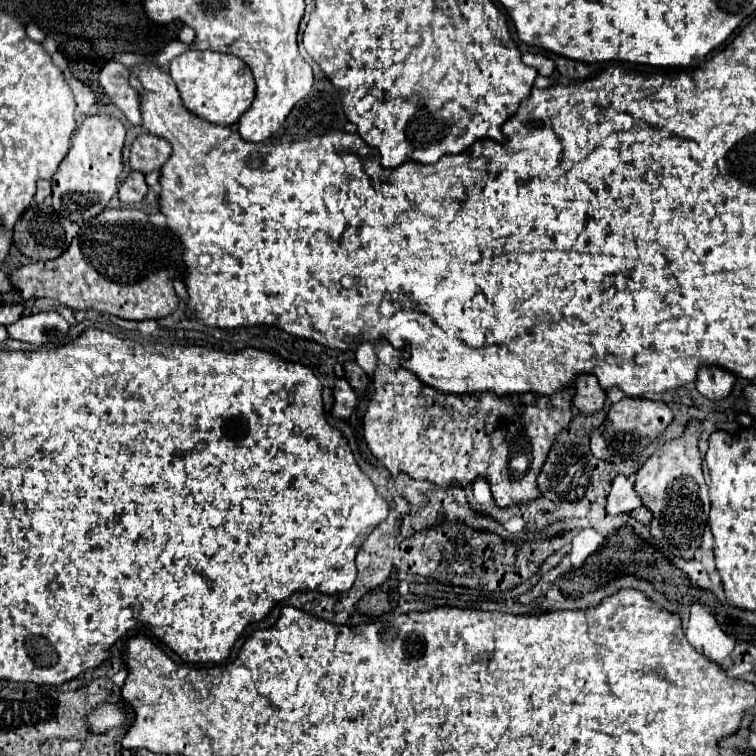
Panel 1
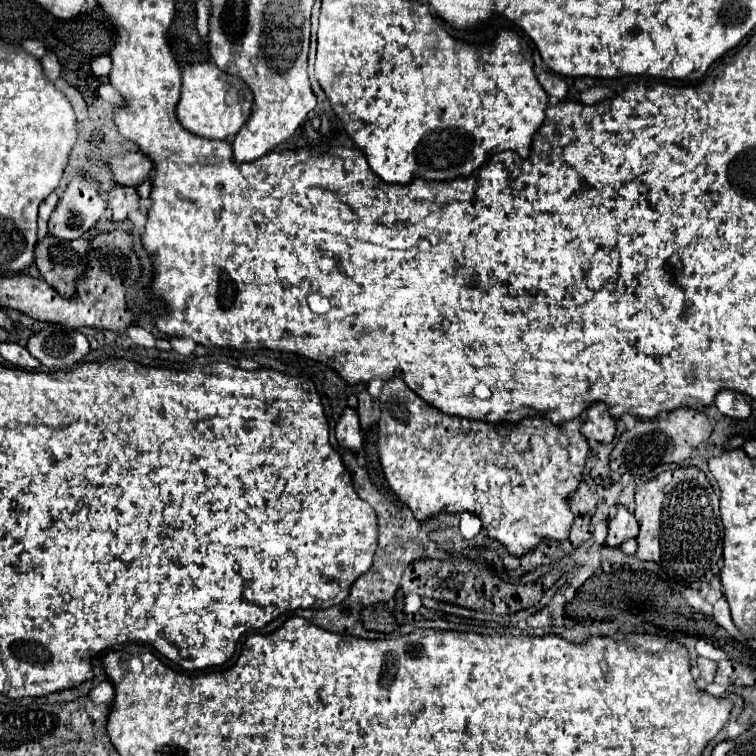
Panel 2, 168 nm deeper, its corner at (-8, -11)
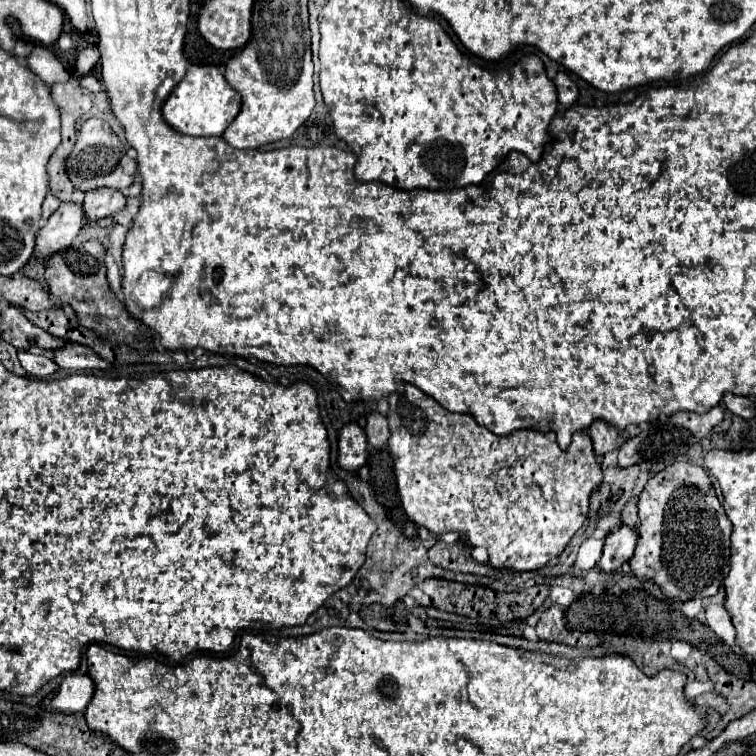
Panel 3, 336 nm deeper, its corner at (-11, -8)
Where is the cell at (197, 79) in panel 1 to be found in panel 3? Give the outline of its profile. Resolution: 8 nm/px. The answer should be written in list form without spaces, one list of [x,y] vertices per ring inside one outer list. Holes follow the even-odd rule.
[[[191,65],[183,81],[173,89],[163,105],[163,117],[173,129],[193,137],[221,137],[241,109],[239,93],[227,83],[215,65]]]

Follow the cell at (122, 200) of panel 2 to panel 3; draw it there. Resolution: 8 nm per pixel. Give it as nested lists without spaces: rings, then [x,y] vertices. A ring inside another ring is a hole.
[[[101,187],[93,191],[85,191],[85,201],[83,201],[83,211],[87,213],[87,219],[97,221],[103,217],[111,217],[125,209],[127,197],[121,191]]]

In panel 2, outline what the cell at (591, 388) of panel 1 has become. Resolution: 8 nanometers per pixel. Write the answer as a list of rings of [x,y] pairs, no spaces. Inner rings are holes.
[[[594,404],[586,412],[586,422],[582,426],[582,434],[586,440],[608,444],[614,440],[614,420],[608,414],[608,408],[604,404]]]

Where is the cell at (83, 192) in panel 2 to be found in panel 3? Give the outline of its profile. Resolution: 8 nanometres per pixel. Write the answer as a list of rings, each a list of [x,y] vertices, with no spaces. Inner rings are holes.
[[[61,203],[37,233],[35,255],[47,259],[55,251],[69,247],[85,223],[87,217],[83,211],[83,203]]]

